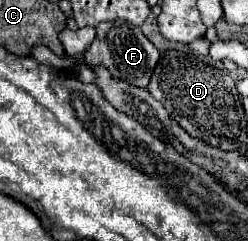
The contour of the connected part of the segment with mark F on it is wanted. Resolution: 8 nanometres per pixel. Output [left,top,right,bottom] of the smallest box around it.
[84,19,160,87]

